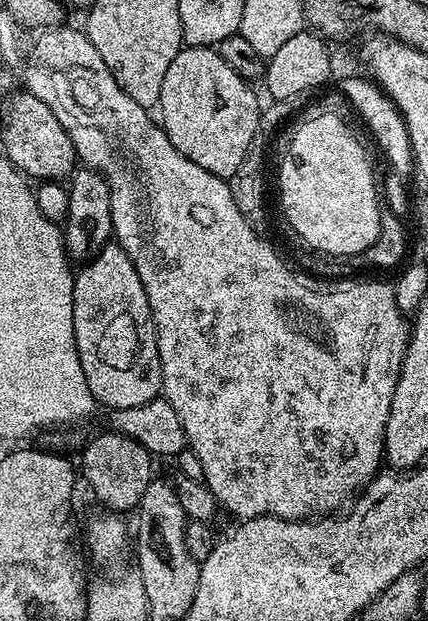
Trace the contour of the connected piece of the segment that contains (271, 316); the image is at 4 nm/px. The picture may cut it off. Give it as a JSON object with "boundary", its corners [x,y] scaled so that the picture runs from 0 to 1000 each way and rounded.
{"boundary":[[[105,42],[93,47],[96,52],[68,71],[68,85],[58,90],[58,135],[56,147],[68,148],[82,158],[91,158],[91,164],[110,169],[110,177],[119,177],[119,184],[129,184],[129,190],[138,190],[138,196],[147,203],[147,209],[157,209],[157,216],[171,230],[171,240],[180,245],[182,259],[201,271],[220,271],[243,283],[255,311],[259,312],[259,357],[264,359],[264,380],[271,391],[280,393],[283,401],[297,409],[297,415],[306,415],[306,422],[315,428],[315,435],[325,441],[325,454],[334,454],[334,467],[343,467],[343,486],[357,501],[357,527],[367,531],[367,562],[371,564],[371,583],[376,585],[376,628],[381,643],[400,647],[400,660],[409,660],[409,667],[418,667],[418,680],[428,680],[428,699],[437,710],[437,720],[456,731],[456,738],[465,738],[465,750],[474,750],[474,778],[488,784],[488,799],[495,804],[507,804],[540,829],[554,831],[556,839],[584,837],[586,834],[605,834],[607,831],[640,831],[654,837],[708,837],[715,834],[738,833],[743,828],[778,828],[790,821],[804,820],[841,794],[843,787],[881,765],[895,747],[895,729],[900,726],[900,681],[904,680],[904,667],[914,660],[914,641],[923,634],[923,622],[932,610],[932,596],[937,585],[946,575],[946,565],[956,556],[956,536],[960,522],[942,507],[935,498],[925,493],[925,473],[916,456],[897,457],[890,451],[748,451],[741,444],[720,444],[713,438],[692,438],[614,382],[607,380],[603,369],[575,354],[572,346],[563,343],[563,337],[549,317],[544,317],[544,304],[519,285],[493,280],[484,274],[474,274],[474,267],[456,267],[456,261],[446,261],[446,254],[428,254],[428,248],[418,248],[418,242],[409,242],[409,235],[400,235],[400,229],[390,222],[383,206],[364,192],[357,193],[350,182],[334,171],[325,171],[325,164],[315,164],[315,158],[297,158],[297,151],[278,138],[278,132],[269,132],[269,126],[245,111],[241,93],[231,93],[231,81],[222,81],[222,74],[213,74],[206,58],[187,43],[180,45],[143,45],[145,42]]]}

